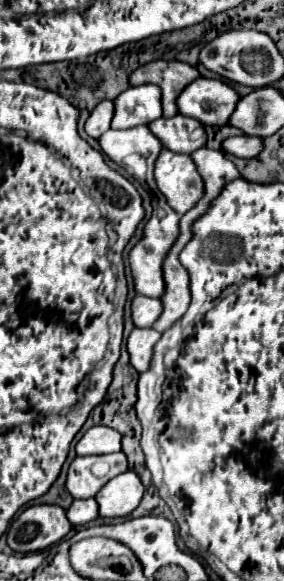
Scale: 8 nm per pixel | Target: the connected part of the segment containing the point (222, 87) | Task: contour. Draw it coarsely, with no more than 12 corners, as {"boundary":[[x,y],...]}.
{"boundary":[[196,79],[178,113],[226,125],[240,95],[220,79]]}

